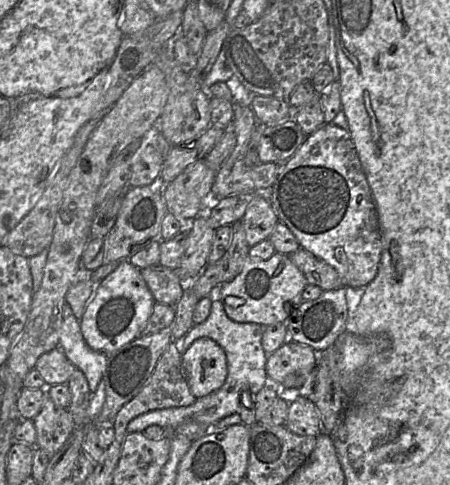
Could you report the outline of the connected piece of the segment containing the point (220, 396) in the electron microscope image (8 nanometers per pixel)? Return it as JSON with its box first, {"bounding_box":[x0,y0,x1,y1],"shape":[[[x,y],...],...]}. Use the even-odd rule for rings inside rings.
{"bounding_box":[128,297,270,433],"shape":[[[214,297],[209,317],[200,324],[194,324],[189,332],[178,342],[179,351],[183,354],[192,343],[199,338],[208,337],[217,342],[227,356],[228,375],[223,386],[215,392],[201,398],[189,406],[158,409],[141,414],[130,421],[128,433],[144,432],[148,426],[158,425],[166,430],[176,430],[185,422],[197,422],[202,425],[211,425],[219,420],[238,413],[241,406],[242,393],[249,392],[250,398],[256,403],[255,395],[270,384],[266,372],[268,354],[262,345],[265,326],[256,323],[239,323],[231,320],[224,309],[223,303]]]}

